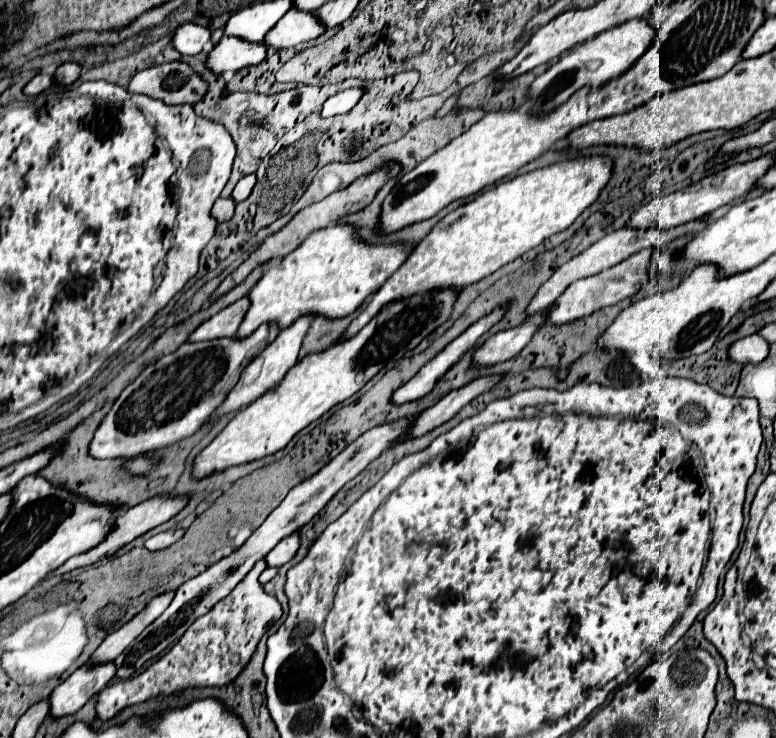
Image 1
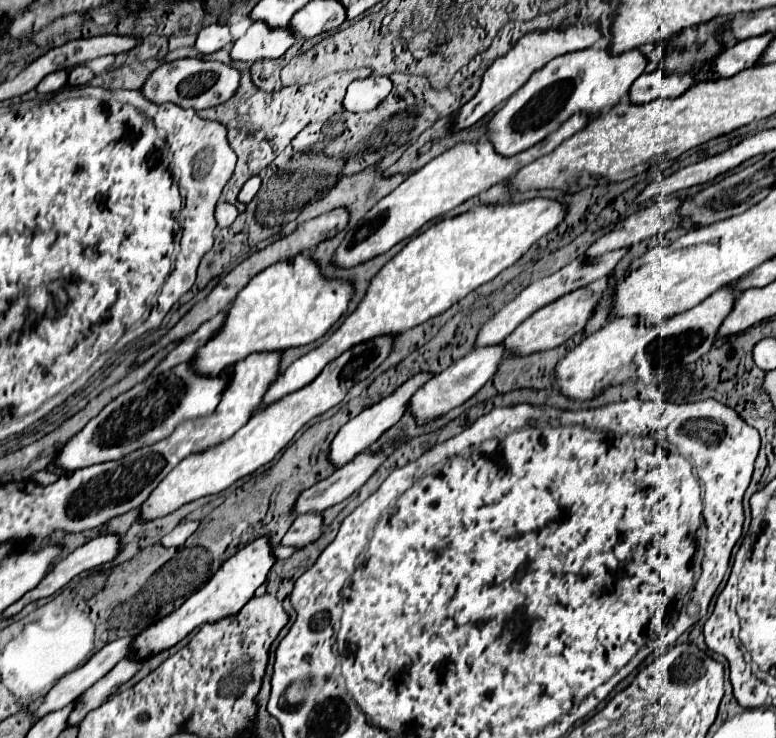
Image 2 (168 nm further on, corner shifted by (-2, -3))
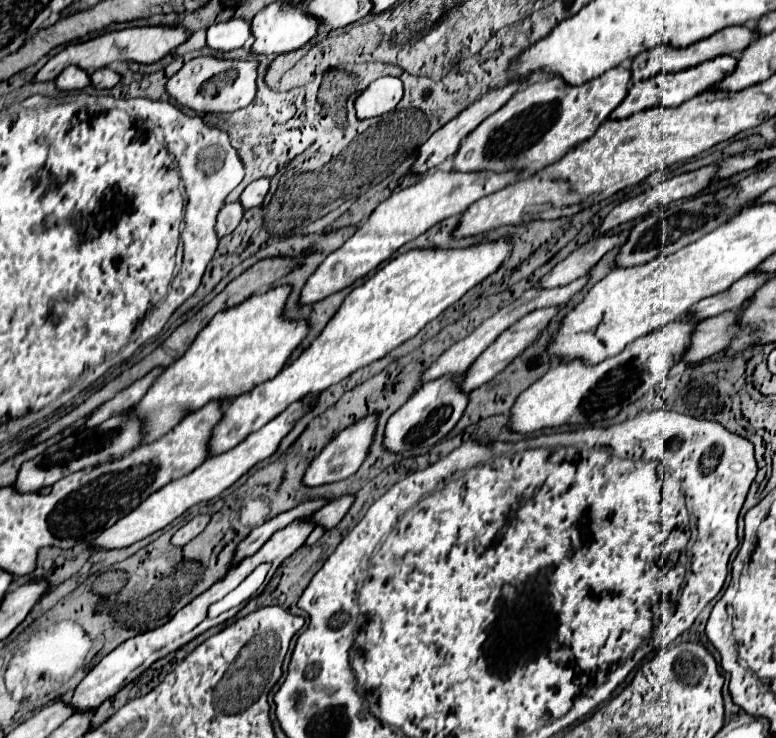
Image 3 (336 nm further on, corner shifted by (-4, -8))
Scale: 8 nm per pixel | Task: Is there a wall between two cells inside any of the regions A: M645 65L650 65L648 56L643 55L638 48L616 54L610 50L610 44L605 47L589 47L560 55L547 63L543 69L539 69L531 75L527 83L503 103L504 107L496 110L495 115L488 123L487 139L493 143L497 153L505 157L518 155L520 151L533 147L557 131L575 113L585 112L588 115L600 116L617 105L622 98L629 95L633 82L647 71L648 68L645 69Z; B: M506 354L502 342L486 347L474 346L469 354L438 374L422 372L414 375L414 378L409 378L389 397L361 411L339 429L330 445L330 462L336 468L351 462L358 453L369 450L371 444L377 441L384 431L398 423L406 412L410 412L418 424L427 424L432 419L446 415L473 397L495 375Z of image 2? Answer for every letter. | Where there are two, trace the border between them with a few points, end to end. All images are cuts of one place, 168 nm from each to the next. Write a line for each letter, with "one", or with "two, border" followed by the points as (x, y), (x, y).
A: one
B: two, border (433, 376), (410, 397), (407, 406), (408, 411)

